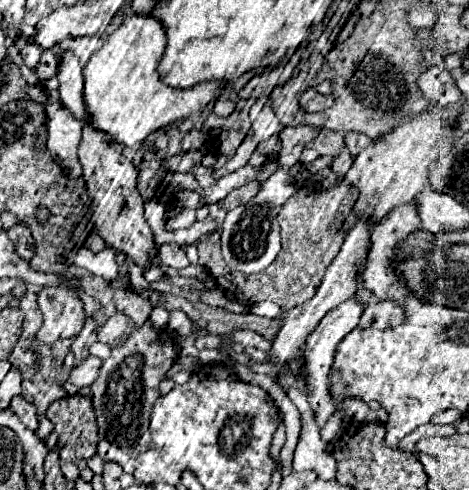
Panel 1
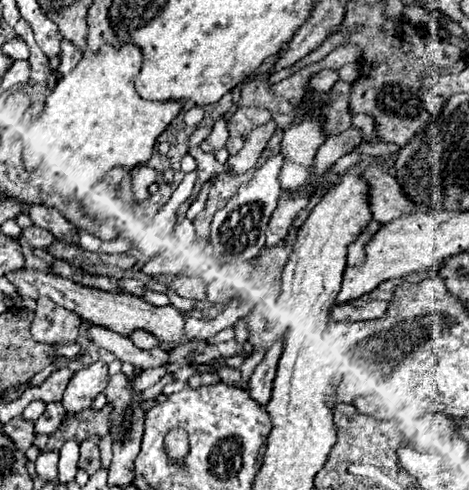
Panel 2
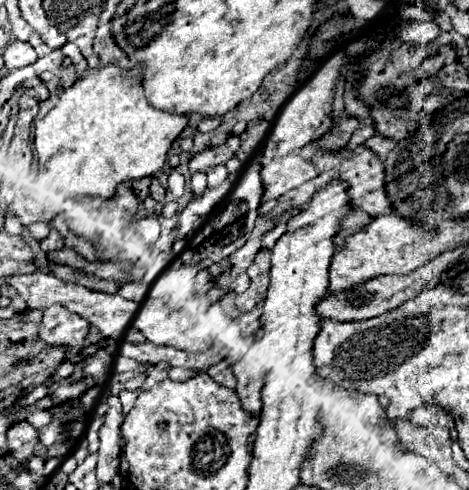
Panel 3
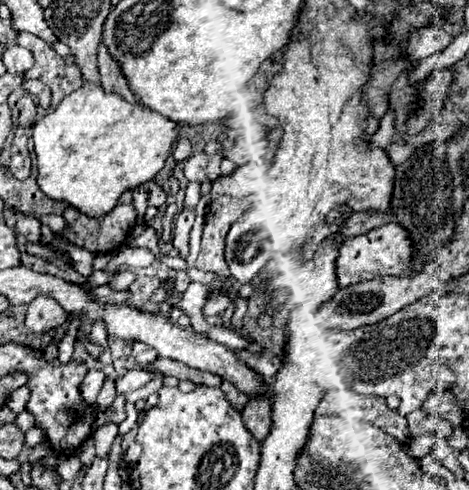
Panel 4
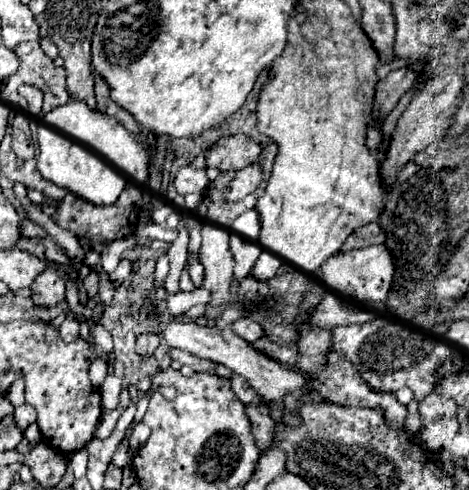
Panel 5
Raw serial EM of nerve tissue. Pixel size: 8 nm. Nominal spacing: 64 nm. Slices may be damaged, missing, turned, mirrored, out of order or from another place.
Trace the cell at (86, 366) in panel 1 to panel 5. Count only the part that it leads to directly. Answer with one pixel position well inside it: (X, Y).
(98, 372)

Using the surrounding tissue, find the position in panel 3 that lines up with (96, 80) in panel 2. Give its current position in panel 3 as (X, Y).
(106, 87)

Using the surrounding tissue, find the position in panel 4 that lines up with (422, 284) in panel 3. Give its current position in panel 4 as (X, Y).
(428, 284)

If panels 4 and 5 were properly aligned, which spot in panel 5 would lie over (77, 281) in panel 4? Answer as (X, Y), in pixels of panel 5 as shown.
(81, 264)

